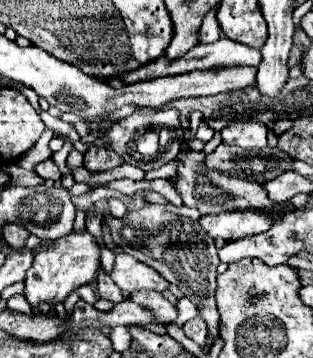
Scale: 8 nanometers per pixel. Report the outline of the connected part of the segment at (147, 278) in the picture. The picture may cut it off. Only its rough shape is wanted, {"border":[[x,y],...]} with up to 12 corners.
{"border":[[116,254],[112,280],[120,290],[158,290],[170,282],[154,268]]}

